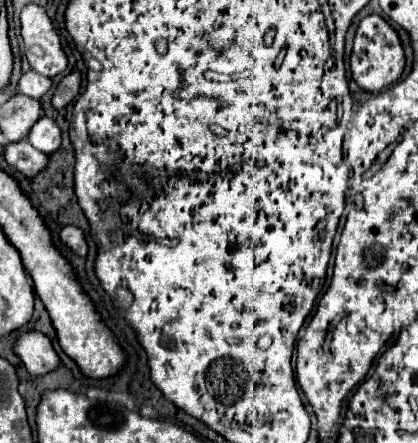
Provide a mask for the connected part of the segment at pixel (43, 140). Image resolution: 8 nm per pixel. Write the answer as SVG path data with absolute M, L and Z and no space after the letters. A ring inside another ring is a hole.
M43 116L43 118L31 128L31 132L29 132L29 142L31 142L37 150L41 150L41 152L45 152L45 154L53 154L53 152L57 152L59 146L61 146L61 128L57 126L55 120Z

